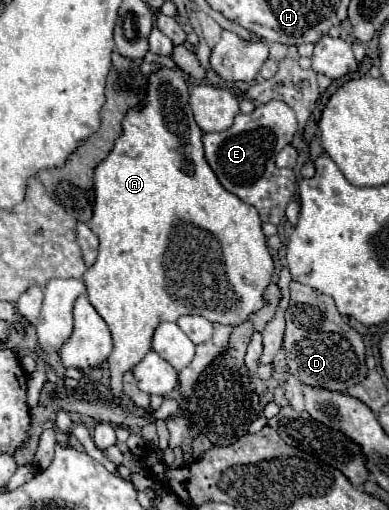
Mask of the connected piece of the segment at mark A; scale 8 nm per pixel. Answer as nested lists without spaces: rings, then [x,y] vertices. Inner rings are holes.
[[[162,68],[156,74],[150,76],[150,84],[148,84],[148,98],[142,110],[132,112],[124,118],[124,134],[116,140],[114,150],[110,152],[110,156],[96,168],[96,206],[94,206],[94,216],[90,220],[90,228],[92,232],[98,236],[100,240],[100,248],[98,248],[98,258],[94,262],[92,268],[86,270],[84,274],[84,284],[86,284],[86,294],[90,304],[96,308],[96,312],[104,318],[104,322],[108,324],[110,332],[112,332],[112,342],[114,342],[114,350],[108,356],[108,372],[110,372],[110,386],[114,394],[122,394],[122,376],[124,372],[132,370],[136,364],[140,364],[140,360],[152,350],[152,336],[154,330],[158,328],[160,322],[176,322],[180,316],[186,314],[196,314],[196,316],[204,316],[210,322],[216,324],[228,324],[228,326],[240,326],[244,320],[248,320],[250,314],[258,312],[266,300],[264,300],[264,292],[272,282],[272,274],[274,274],[274,260],[270,256],[270,250],[266,246],[266,236],[262,234],[262,222],[258,218],[256,208],[244,204],[240,198],[236,198],[234,194],[226,192],[222,188],[222,184],[218,182],[216,174],[212,172],[212,168],[208,166],[206,158],[204,158],[204,148],[202,148],[202,130],[198,128],[198,124],[192,118],[192,110],[188,104],[188,86],[184,82],[184,74],[180,70],[170,70],[170,68]]]

